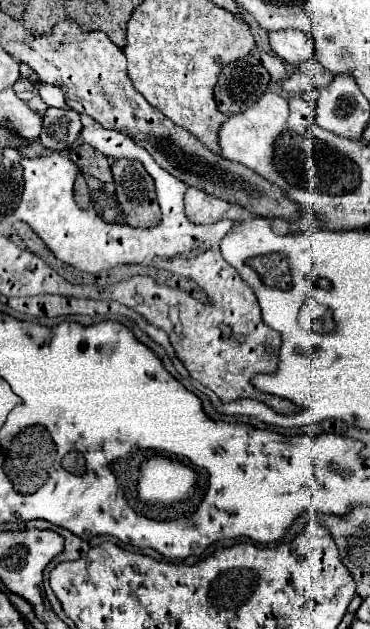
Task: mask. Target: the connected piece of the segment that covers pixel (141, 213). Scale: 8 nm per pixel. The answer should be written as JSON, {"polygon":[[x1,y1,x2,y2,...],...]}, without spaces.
{"polygon":[[120,158,112,162,116,198,130,226,154,226,160,220,154,180,136,160]]}

